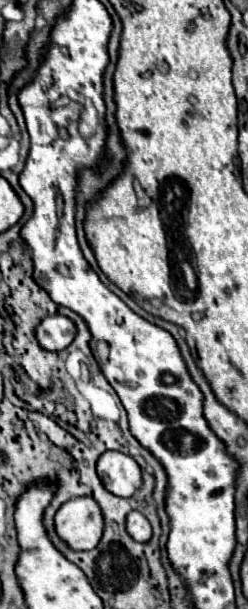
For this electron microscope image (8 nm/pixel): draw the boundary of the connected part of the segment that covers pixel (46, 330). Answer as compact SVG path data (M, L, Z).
M48 316L36 328L36 336L42 348L50 352L60 352L72 344L76 338L76 324L66 316Z

